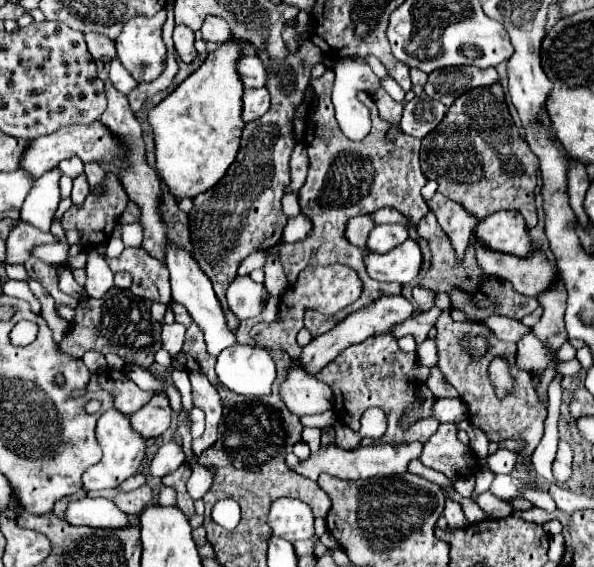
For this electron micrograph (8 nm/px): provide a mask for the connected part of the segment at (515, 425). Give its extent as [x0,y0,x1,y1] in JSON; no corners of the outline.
[437,310,547,462]

